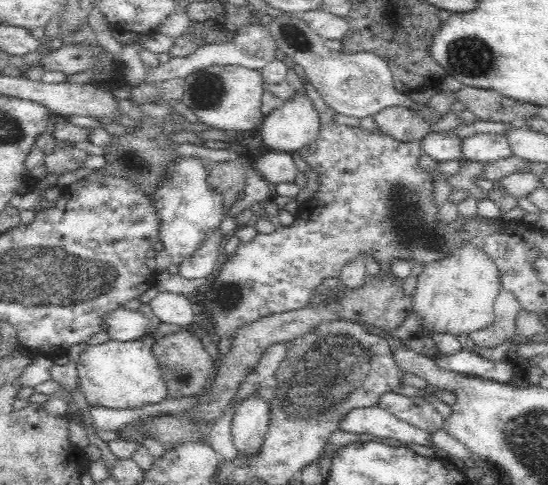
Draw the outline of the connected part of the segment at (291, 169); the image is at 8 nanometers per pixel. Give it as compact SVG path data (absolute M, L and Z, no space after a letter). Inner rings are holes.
M268 150L254 162L254 168L265 181L276 185L281 182L294 182L297 173L292 156L284 151Z

